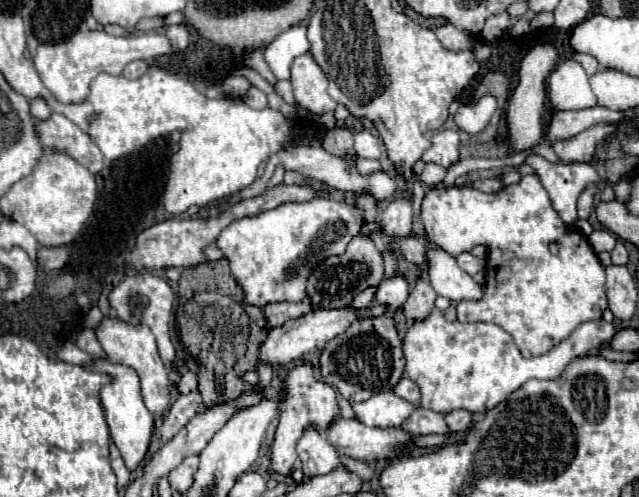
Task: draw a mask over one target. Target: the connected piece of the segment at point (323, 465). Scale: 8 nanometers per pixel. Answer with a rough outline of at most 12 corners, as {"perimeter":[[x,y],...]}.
{"perimeter":[[315,428],[297,444],[305,476],[343,466],[341,454]]}

